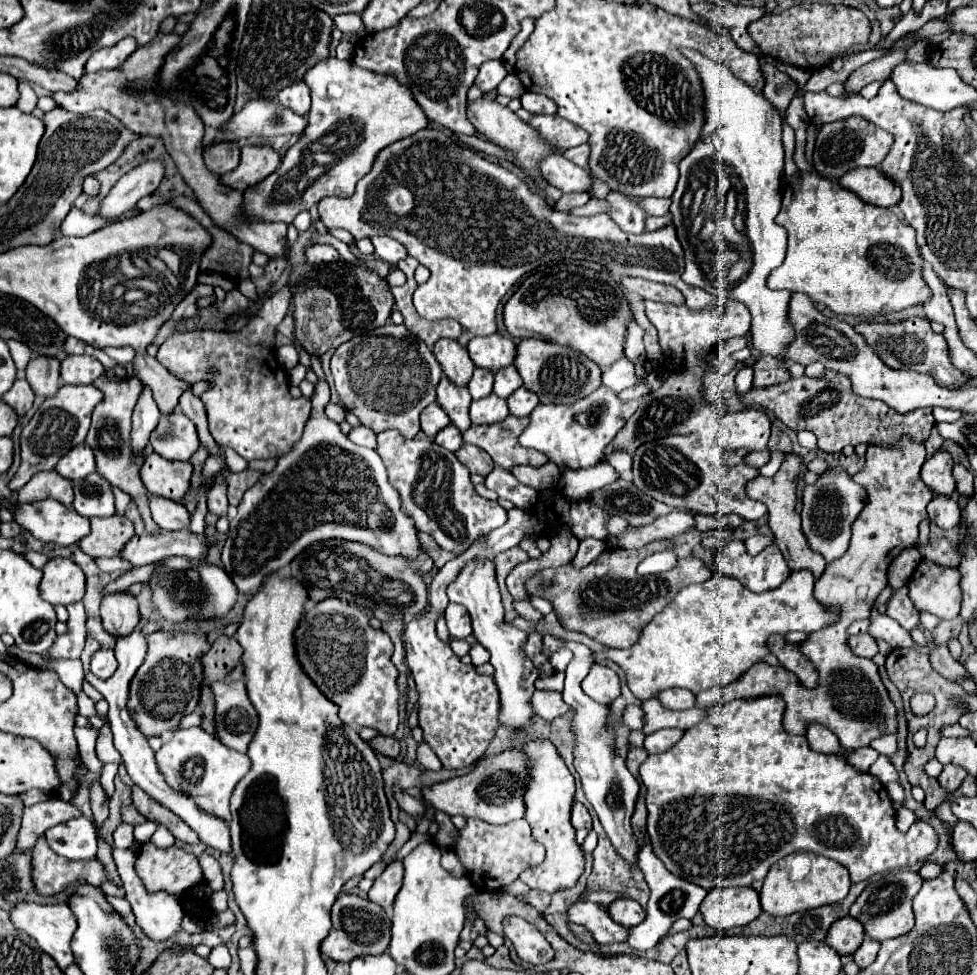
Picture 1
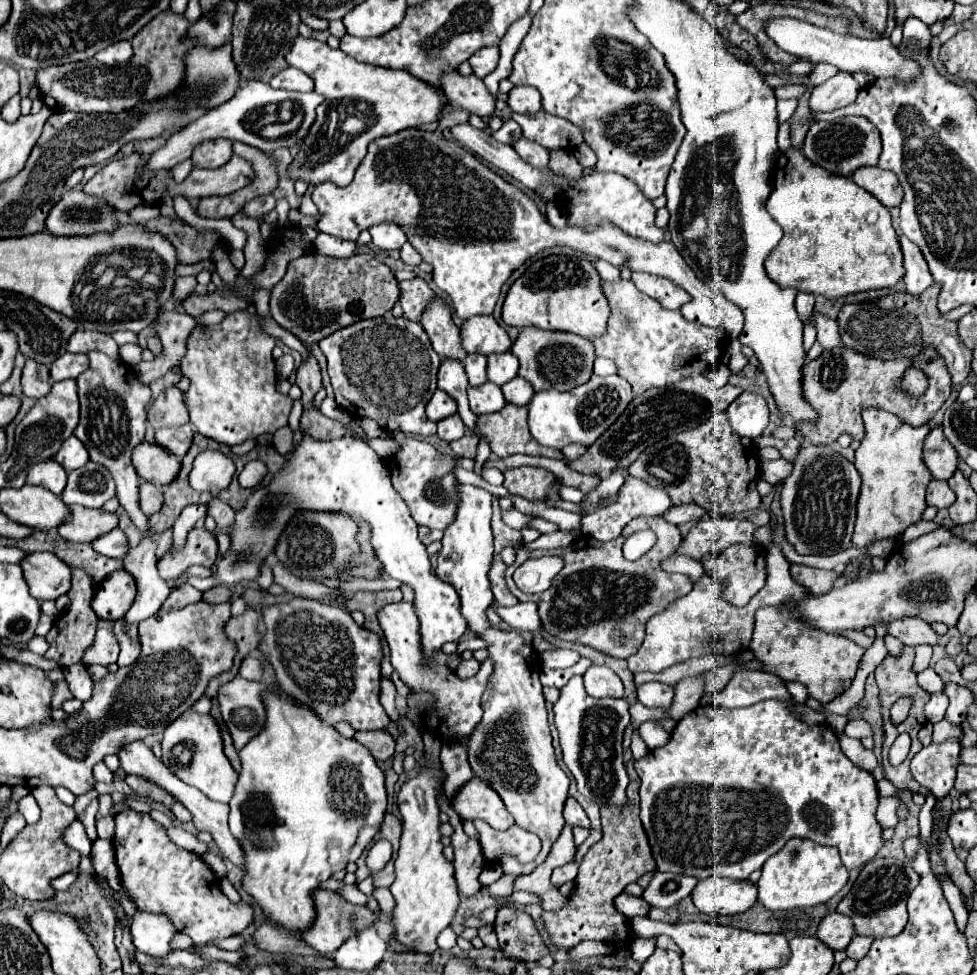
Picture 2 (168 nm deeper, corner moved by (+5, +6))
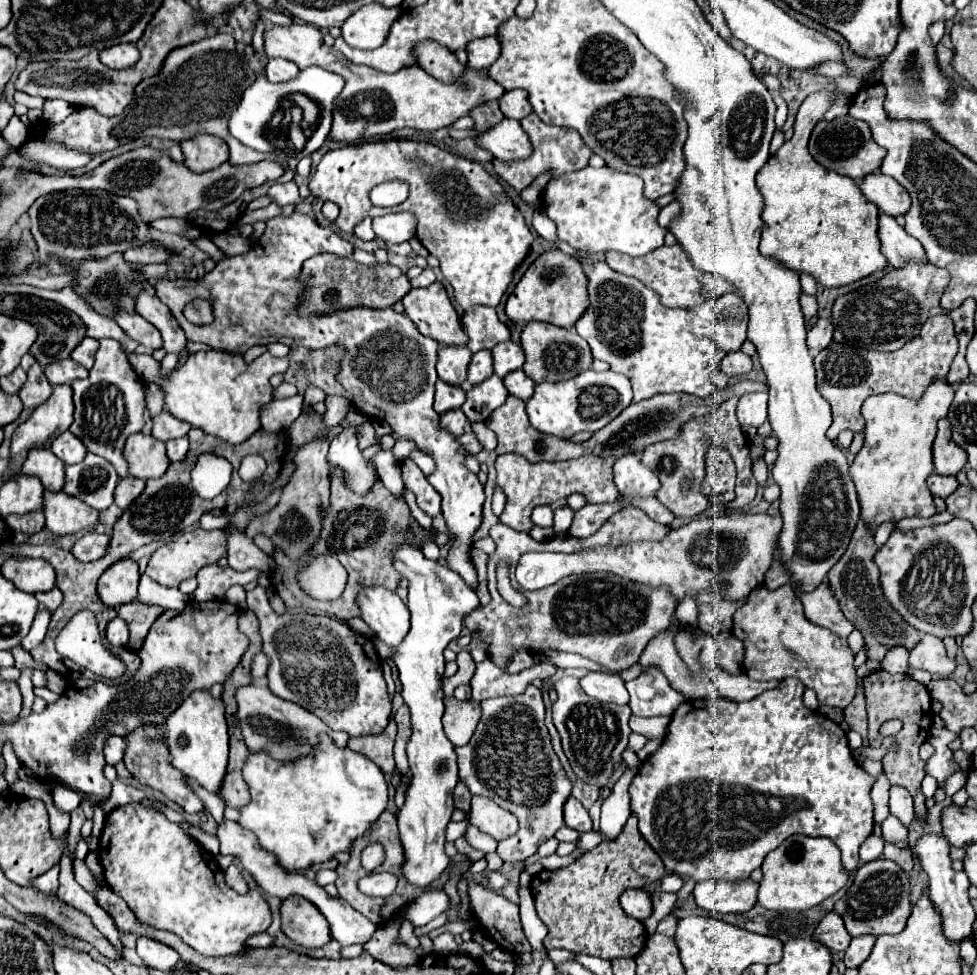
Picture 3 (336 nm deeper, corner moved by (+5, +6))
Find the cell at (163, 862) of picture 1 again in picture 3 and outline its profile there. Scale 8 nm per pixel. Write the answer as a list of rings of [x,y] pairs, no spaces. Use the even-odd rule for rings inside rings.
[[[126,804],[108,812],[98,840],[98,858],[104,868],[106,884],[130,906],[140,922],[176,934],[184,944],[204,956],[238,956],[248,950],[246,940],[264,932],[264,926],[272,922],[270,906],[260,890],[248,890],[246,894],[232,890],[216,858],[154,806]]]

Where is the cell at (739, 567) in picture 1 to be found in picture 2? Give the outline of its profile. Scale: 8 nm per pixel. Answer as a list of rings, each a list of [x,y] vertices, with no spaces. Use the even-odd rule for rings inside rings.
[[[734,544],[732,548],[720,552],[720,556],[704,556],[702,560],[704,572],[716,578],[726,586],[724,598],[734,606],[744,606],[748,600],[766,584],[766,552],[756,546],[746,544]]]

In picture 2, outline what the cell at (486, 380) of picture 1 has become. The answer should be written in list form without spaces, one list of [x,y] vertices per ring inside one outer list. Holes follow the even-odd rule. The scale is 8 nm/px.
[[[468,354],[464,360],[464,368],[470,380],[470,386],[482,386],[486,378],[486,358],[480,354]]]

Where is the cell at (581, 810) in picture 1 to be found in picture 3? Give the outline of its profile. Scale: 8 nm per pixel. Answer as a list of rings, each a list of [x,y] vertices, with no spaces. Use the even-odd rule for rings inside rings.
[[[572,796],[564,804],[564,824],[578,830],[580,834],[592,830],[592,820],[588,816],[588,810]]]

